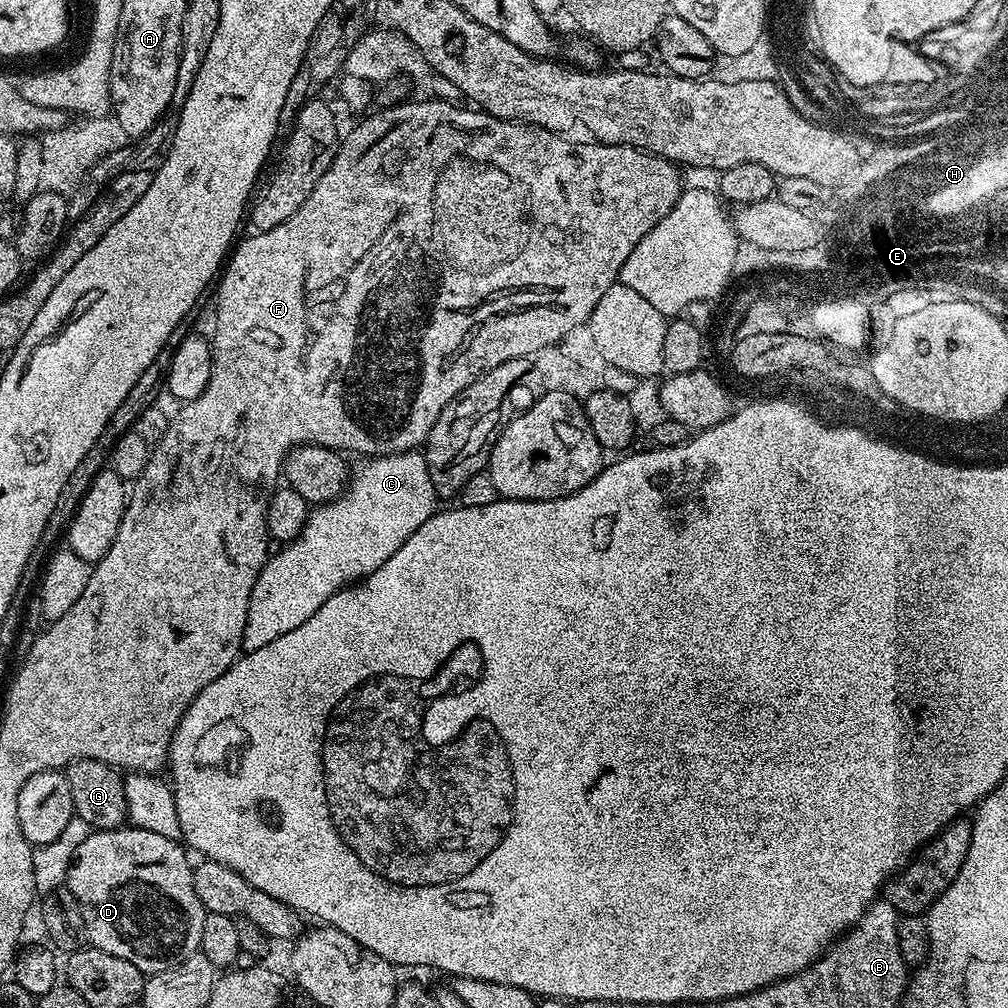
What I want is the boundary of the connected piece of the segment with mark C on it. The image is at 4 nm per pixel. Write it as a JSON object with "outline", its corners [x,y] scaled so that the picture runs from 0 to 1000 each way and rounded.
{"outline":[[[420,447],[370,452],[358,460],[361,461],[354,468],[352,465],[348,469],[341,487],[331,496],[313,501],[307,507],[306,516],[299,528],[283,539],[278,544],[279,548],[271,547],[262,559],[262,563],[256,569],[256,577],[252,577],[252,585],[248,589],[240,640],[242,647],[268,641],[272,633],[280,633],[280,629],[288,629],[288,625],[300,621],[300,617],[309,613],[315,601],[323,597],[323,593],[371,569],[371,565],[375,565],[383,554],[391,554],[395,542],[399,542],[399,538],[403,538],[403,534],[407,534],[407,530],[411,530],[419,518],[423,518],[435,507],[435,493],[431,478],[427,478],[427,466],[423,462]]]}

